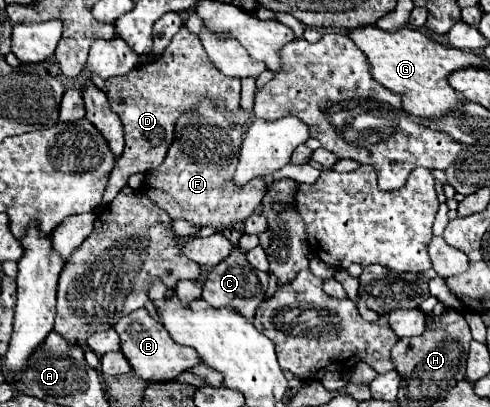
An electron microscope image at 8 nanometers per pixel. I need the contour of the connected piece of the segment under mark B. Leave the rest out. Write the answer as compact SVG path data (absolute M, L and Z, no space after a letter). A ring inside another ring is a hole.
M145 308L135 310L133 314L127 314L125 318L121 318L115 326L115 332L121 338L121 352L125 354L125 358L129 360L133 372L147 380L147 382L165 382L165 380L173 380L177 378L181 372L199 366L201 360L197 356L197 352L189 346L181 346L177 344L169 332L165 330L165 326L157 320L153 320L149 316L149 312Z

